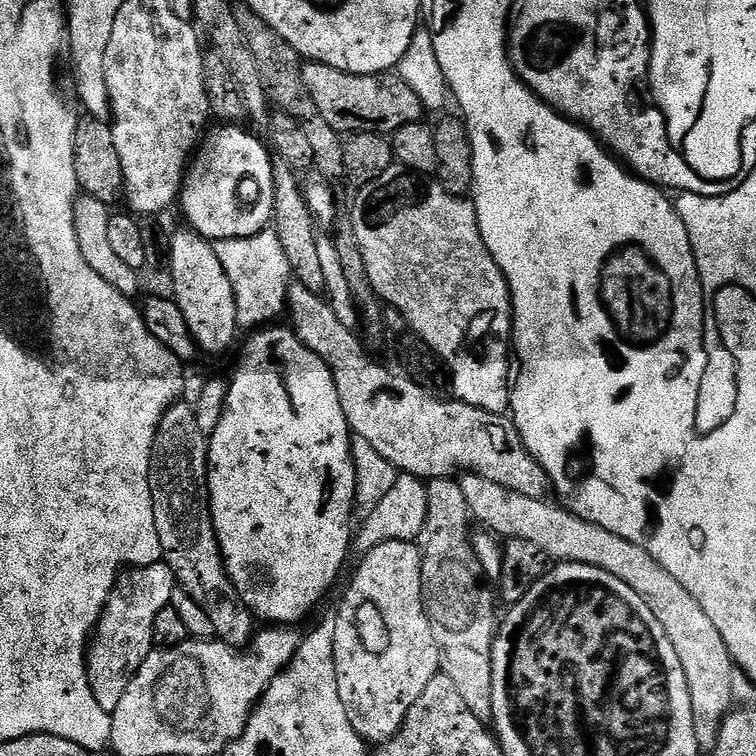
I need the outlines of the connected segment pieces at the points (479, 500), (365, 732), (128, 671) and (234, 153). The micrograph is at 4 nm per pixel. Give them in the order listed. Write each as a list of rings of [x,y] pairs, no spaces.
[[[471,474],[461,475],[458,483],[466,498],[471,519],[475,523],[477,520],[489,533],[508,540],[530,542],[538,546],[549,561],[598,566],[606,570],[606,574],[622,578],[622,582],[626,582],[626,586],[630,586],[630,590],[634,590],[634,594],[650,606],[654,618],[658,618],[662,630],[666,630],[666,638],[670,638],[670,646],[674,646],[678,662],[682,662],[682,670],[690,686],[695,731],[704,738],[711,737],[717,731],[720,721],[733,707],[732,655],[728,653],[722,634],[718,634],[718,626],[714,626],[706,610],[702,610],[690,594],[686,594],[686,586],[682,586],[678,578],[662,570],[662,566],[658,566],[646,550],[634,546],[634,542],[626,542],[626,538],[618,538],[618,534],[610,534],[610,530],[602,530],[602,526],[594,526],[578,518],[559,503],[548,504],[547,499],[526,498],[526,494],[506,490],[506,486],[498,486],[498,482]]]
[[[382,542],[359,561],[356,573],[344,592],[340,609],[334,612],[334,670],[338,678],[338,698],[346,706],[350,726],[372,746],[390,739],[402,726],[410,706],[418,702],[422,690],[440,672],[440,651],[424,613],[420,549],[412,542]]]
[[[161,562],[151,564],[145,568],[130,568],[121,575],[116,582],[116,588],[110,594],[106,602],[104,612],[100,615],[100,620],[96,624],[94,639],[87,647],[88,681],[90,690],[94,694],[94,702],[102,706],[103,710],[111,713],[118,706],[118,701],[122,699],[122,694],[126,694],[126,686],[134,678],[134,674],[146,662],[148,655],[154,651],[152,631],[154,630],[154,620],[164,608],[169,607],[171,595],[178,589],[177,580],[174,573],[167,564]]]
[[[220,126],[217,132],[207,133],[184,177],[184,187],[180,189],[178,208],[188,219],[187,227],[209,242],[250,238],[273,223],[273,157],[268,157],[266,144],[264,149],[258,137],[240,128]]]

